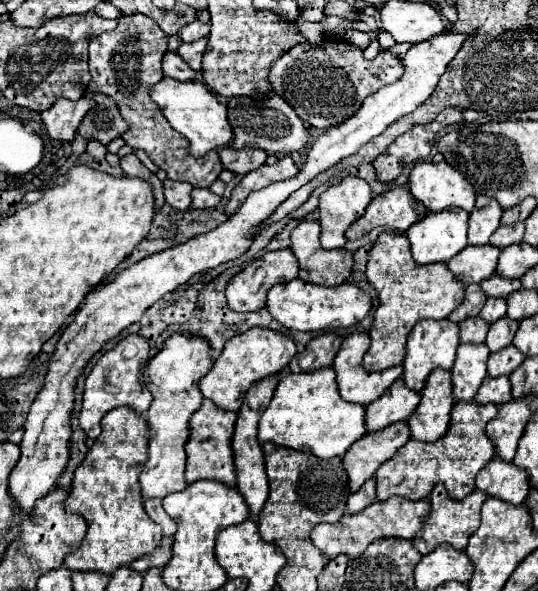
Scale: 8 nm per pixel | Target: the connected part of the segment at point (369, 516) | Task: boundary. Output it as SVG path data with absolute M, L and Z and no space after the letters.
M392 497L388 501L374 501L368 505L368 509L356 513L356 515L342 515L342 519L334 525L330 523L320 523L312 529L312 543L326 555L326 559L336 559L340 553L348 555L350 559L356 559L358 555L364 553L368 543L382 539L382 537L402 537L402 539L414 539L416 531L422 527L422 519L430 511L430 501L428 499L400 499Z

